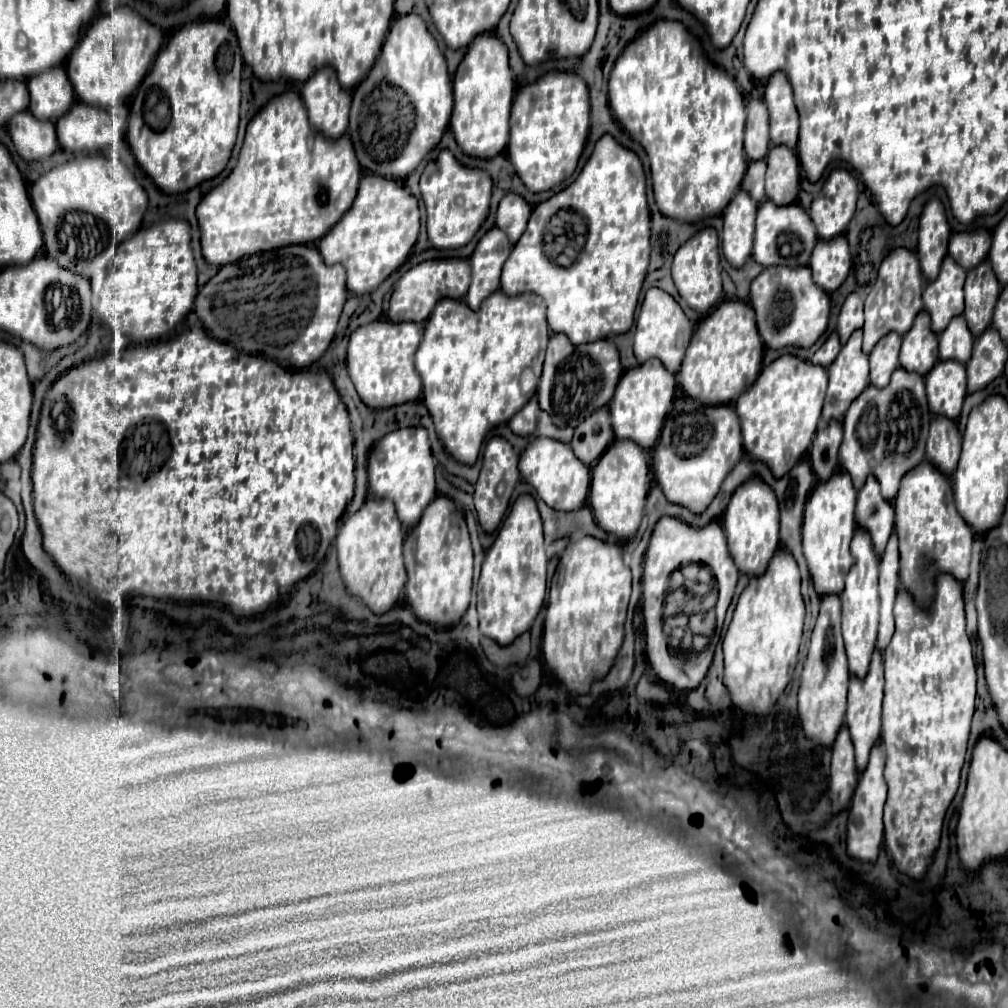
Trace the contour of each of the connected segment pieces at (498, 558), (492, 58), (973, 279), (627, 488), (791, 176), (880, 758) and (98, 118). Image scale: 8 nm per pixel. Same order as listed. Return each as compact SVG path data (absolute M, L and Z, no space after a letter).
M522 494L514 502L482 564L478 580L478 614L480 632L486 638L492 638L500 646L508 646L532 628L546 598L546 562L542 520L536 502L532 496Z
M494 34L476 36L454 76L454 112L450 120L450 130L466 156L490 160L506 150L514 92L516 84L508 66L508 50L502 40Z
M988 262L980 264L976 270L970 270L964 286L964 292L966 292L964 318L974 338L980 336L992 324L992 314L994 314L994 306L998 302L1000 290L1002 286L994 278L994 272L990 270Z
M614 440L610 450L606 450L606 454L602 454L598 464L592 468L588 504L594 510L596 524L604 532L614 534L620 542L634 538L644 516L644 502L648 490L650 490L650 480L648 480L648 462L644 450L632 440Z
M772 146L766 156L766 198L776 206L794 204L800 186L798 156L792 148Z
M876 744L874 750L870 752L870 762L868 768L860 774L858 780L858 788L856 794L852 798L852 806L850 806L850 814L848 814L848 856L856 858L860 862L876 862L878 860L878 852L882 846L882 806L886 802L886 780L882 776L884 772L884 748L882 744Z
M76 102L68 114L56 122L58 142L64 150L100 150L110 140L110 116L106 110Z

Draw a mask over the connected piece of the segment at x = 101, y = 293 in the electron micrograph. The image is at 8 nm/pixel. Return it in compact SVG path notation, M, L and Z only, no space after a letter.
M166 220L166 222L154 224L154 226L150 226L150 228L144 228L144 230L136 232L132 238L124 240L124 242L118 246L117 250L116 247L114 247L102 251L100 253L100 266L106 266L106 272L104 272L102 276L100 276L100 272L96 272L96 274L92 274L92 278L86 278L86 280L90 282L90 313L100 312L102 324L110 326L112 330L120 330L122 334L126 334L126 336L132 338L134 342L156 340L156 338L168 334L172 328L176 328L175 326L182 322L188 315L188 312L192 310L192 306L194 306L194 298L196 298L196 294L198 294L198 284L196 284L196 276L198 276L198 274L196 274L194 254L192 254L192 248L190 248L190 226L188 226L188 222L184 222L184 220Z

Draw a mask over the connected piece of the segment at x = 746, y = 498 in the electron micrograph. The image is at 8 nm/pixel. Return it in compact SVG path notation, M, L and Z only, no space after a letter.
M750 478L744 482L732 496L726 514L722 518L722 528L728 540L728 550L738 566L738 570L746 576L762 576L770 558L778 550L778 500L770 486L766 486L760 478Z

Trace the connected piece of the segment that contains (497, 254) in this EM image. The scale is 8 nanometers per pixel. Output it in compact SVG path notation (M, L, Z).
M492 228L478 242L470 258L472 284L464 298L472 310L478 310L482 300L500 288L500 272L510 252L512 244L500 228Z

